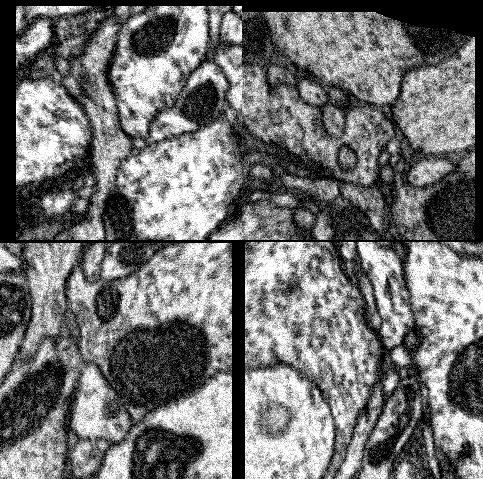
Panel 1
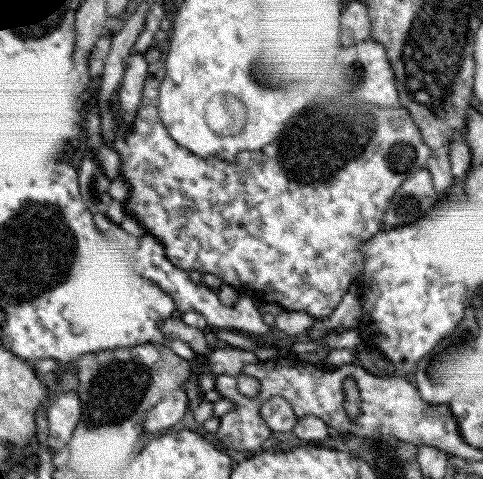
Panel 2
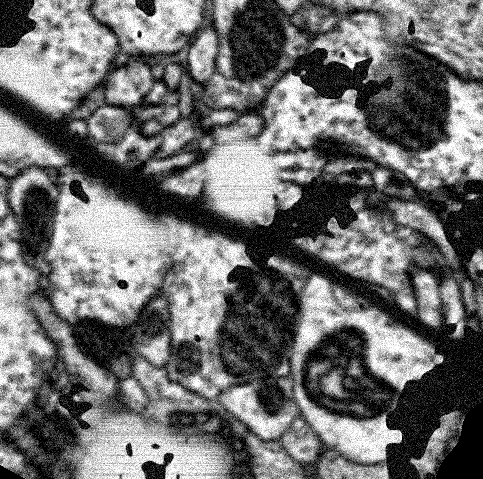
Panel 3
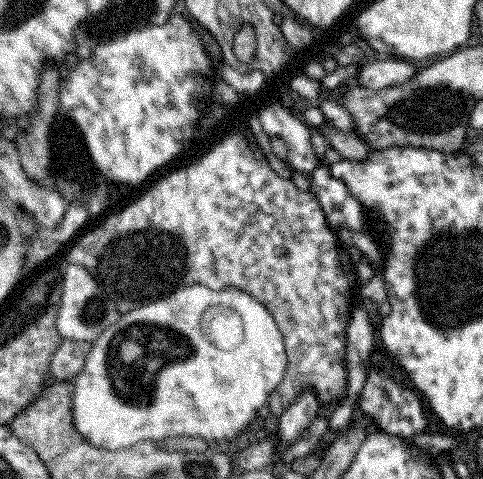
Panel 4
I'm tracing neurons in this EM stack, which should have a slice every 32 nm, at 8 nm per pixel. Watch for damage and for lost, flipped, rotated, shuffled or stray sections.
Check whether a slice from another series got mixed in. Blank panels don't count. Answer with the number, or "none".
none

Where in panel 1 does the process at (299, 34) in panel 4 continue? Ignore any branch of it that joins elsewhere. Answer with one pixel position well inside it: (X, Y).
(312, 93)

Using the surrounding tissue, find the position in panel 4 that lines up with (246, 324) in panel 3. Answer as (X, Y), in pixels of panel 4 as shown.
(137, 256)

